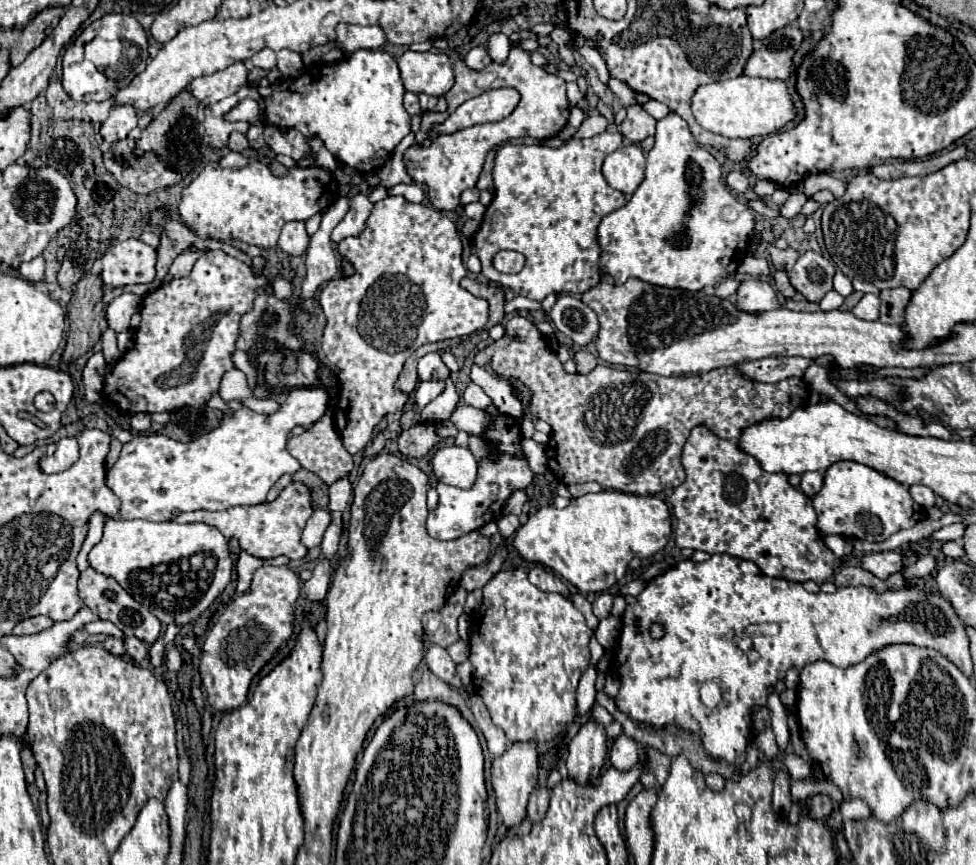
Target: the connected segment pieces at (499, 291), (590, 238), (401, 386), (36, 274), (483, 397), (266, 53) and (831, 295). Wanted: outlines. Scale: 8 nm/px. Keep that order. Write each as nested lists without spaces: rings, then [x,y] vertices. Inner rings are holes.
[[[465,277],[461,281],[461,287],[471,291],[475,297],[483,297],[483,299],[489,301],[489,323],[487,323],[487,329],[491,329],[493,325],[501,323],[501,319],[505,317],[505,313],[503,313],[505,291],[503,291],[503,287],[493,285],[493,283],[481,283],[481,281],[469,279],[469,277]]]
[[[599,133],[591,139],[571,139],[559,149],[543,147],[543,145],[503,145],[495,157],[493,181],[495,181],[495,199],[487,207],[487,219],[481,231],[475,235],[473,253],[481,259],[481,273],[503,287],[513,289],[513,293],[543,301],[551,293],[583,294],[599,281],[599,257],[601,247],[597,243],[597,227],[601,219],[617,209],[621,209],[627,201],[621,191],[611,189],[601,175],[603,159],[617,151],[623,145],[621,133]],[[513,249],[527,257],[523,271],[517,275],[503,275],[493,267],[493,257],[497,251]]]
[[[444,340],[436,343],[427,343],[427,345],[423,345],[423,347],[419,347],[407,361],[405,361],[405,365],[403,365],[403,371],[401,371],[401,375],[399,375],[399,379],[397,379],[397,383],[395,383],[395,389],[397,391],[401,391],[401,393],[413,393],[415,391],[415,387],[417,387],[417,361],[423,357],[423,355],[427,355],[427,353],[431,353],[431,351],[443,351],[448,347],[452,347],[457,340]]]
[[[37,257],[37,259],[29,261],[29,263],[21,263],[18,271],[21,279],[37,285],[37,283],[41,283],[45,279],[43,277],[43,273],[45,273],[45,261],[43,261],[43,257]]]
[[[471,381],[465,389],[463,399],[466,404],[477,409],[487,409],[487,407],[491,407],[491,405],[493,405],[491,397],[489,397],[481,387],[477,387],[473,381]]]
[[[261,49],[259,53],[255,53],[251,57],[251,63],[255,67],[261,67],[261,69],[273,69],[275,67],[275,51],[273,49]]]
[[[829,291],[825,297],[823,297],[823,301],[819,303],[819,307],[823,309],[823,311],[833,311],[833,309],[839,309],[841,305],[843,305],[843,297],[837,293],[837,291]]]

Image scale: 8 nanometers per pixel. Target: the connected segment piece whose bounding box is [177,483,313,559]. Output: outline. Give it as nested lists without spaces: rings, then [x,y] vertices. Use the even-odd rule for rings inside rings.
[[[291,483],[271,503],[265,501],[253,507],[231,507],[227,511],[213,511],[213,513],[211,511],[181,513],[177,521],[207,523],[211,527],[217,527],[223,535],[237,537],[241,543],[241,549],[245,549],[249,555],[259,559],[271,559],[277,555],[287,555],[289,559],[303,559],[309,551],[301,543],[301,533],[311,515],[313,515],[313,505],[311,505],[309,489],[303,483]]]

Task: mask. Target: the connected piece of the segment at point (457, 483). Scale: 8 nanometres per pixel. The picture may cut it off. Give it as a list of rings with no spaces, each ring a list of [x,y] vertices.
[[[441,447],[433,461],[433,471],[437,479],[445,485],[453,485],[459,489],[471,489],[477,479],[477,461],[469,449],[463,447]]]

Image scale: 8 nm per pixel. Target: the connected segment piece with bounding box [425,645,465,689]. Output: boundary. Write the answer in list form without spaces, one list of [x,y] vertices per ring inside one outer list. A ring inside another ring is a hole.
[[[439,645],[429,647],[429,651],[425,653],[425,663],[427,663],[427,667],[429,667],[439,679],[447,681],[447,683],[453,685],[453,687],[465,689],[465,687],[461,685],[461,679],[459,679],[457,671],[455,671],[455,663],[453,663],[453,659],[449,657],[447,649],[443,649],[443,647],[439,647]]]

